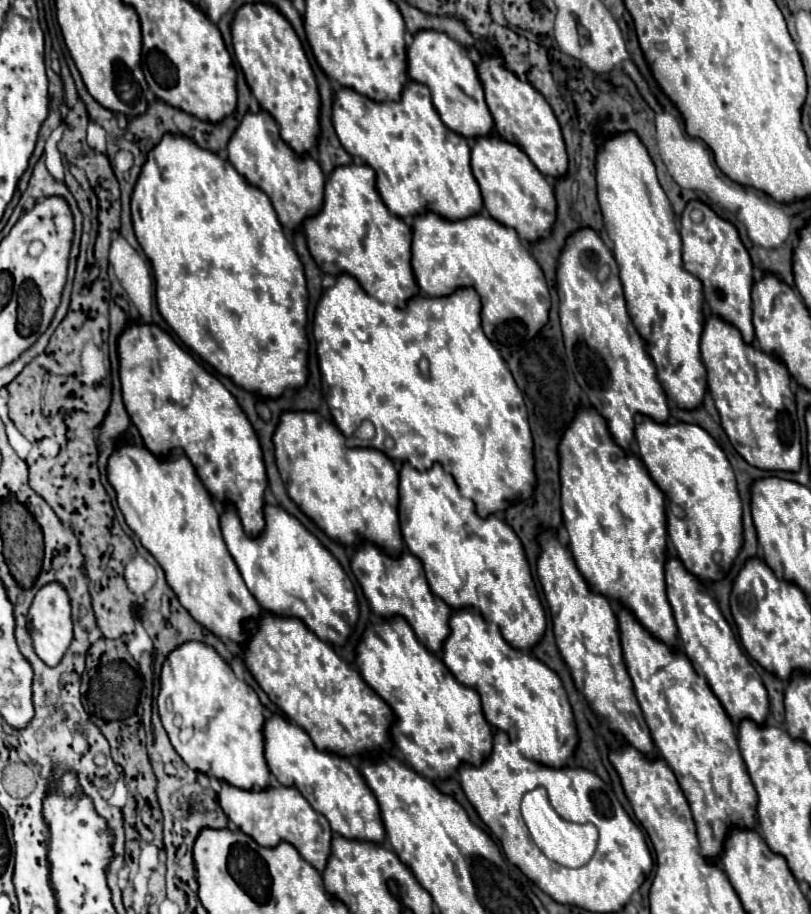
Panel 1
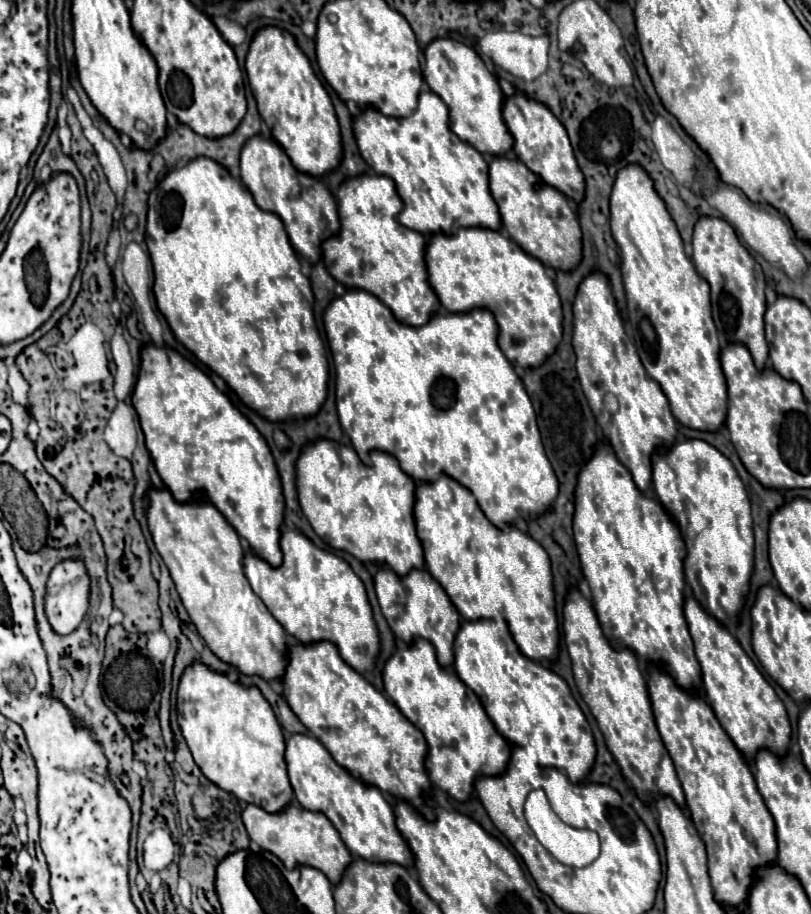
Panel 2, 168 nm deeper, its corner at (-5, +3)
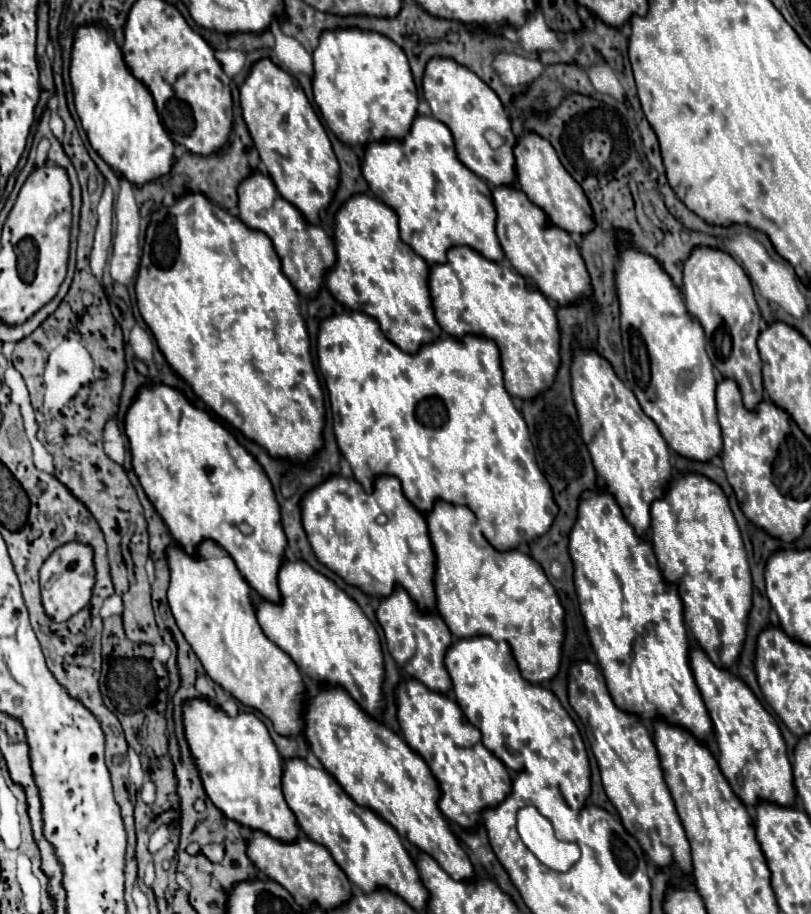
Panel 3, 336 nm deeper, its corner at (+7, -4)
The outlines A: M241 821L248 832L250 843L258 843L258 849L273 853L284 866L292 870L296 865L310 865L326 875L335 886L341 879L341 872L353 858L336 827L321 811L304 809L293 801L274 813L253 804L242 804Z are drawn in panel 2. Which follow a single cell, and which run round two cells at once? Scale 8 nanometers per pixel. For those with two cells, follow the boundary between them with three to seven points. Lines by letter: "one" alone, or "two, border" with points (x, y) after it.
A: one

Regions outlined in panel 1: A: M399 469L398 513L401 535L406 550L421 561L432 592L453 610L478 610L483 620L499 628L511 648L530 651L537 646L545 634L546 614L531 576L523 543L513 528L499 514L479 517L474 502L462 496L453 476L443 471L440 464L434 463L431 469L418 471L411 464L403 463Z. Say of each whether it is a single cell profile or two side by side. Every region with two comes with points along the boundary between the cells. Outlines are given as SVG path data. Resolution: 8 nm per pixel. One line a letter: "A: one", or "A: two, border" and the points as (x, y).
A: one

